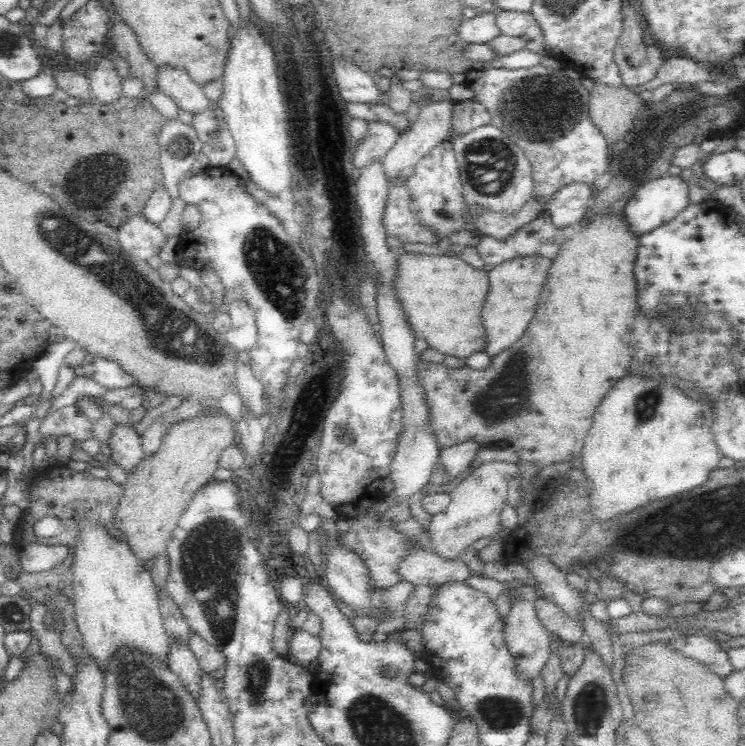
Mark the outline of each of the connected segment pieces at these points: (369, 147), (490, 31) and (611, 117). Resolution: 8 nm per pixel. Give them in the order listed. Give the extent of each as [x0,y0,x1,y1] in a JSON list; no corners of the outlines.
[[352,121,399,169],[458,9,502,43],[589,81,646,144]]

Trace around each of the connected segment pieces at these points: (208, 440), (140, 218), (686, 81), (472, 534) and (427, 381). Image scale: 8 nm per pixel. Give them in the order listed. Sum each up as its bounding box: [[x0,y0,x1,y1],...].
[[115,409,238,562],[117,212,165,259],[648,56,713,88],[428,460,518,559],[419,209,639,467]]

